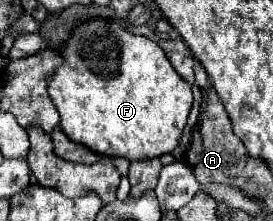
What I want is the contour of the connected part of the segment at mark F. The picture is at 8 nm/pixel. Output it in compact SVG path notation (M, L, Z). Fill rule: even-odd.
M93 19L81 23L65 47L61 49L63 65L51 77L49 97L53 99L59 115L63 133L87 149L105 157L125 157L129 161L155 159L165 153L173 153L179 145L191 111L191 85L183 81L173 65L169 63L163 49L139 35L127 33L117 21Z

